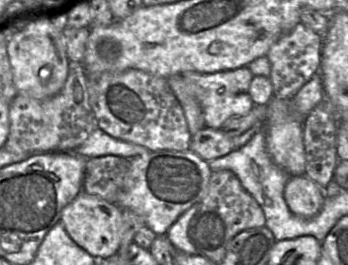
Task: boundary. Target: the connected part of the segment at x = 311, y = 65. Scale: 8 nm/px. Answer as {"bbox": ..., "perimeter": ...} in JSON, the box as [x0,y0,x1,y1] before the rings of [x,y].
{"bbox":[266,22,322,100],"perimeter":[[[300,22],[271,46],[266,58],[271,66],[269,79],[273,85],[274,97],[292,100],[302,86],[319,74],[322,44],[322,36]]]}

